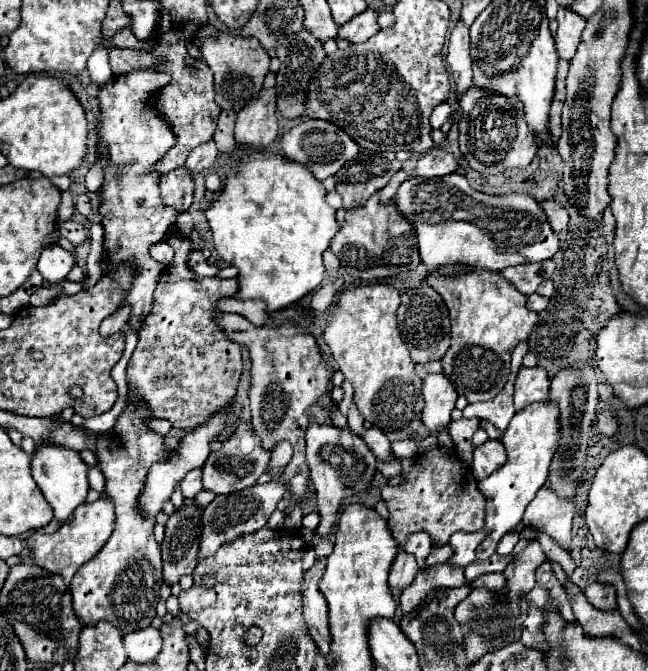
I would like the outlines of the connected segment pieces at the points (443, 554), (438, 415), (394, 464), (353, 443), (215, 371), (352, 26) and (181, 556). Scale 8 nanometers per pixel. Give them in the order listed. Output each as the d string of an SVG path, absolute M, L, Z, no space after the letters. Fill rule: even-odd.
M431 547L431 553L427 555L427 559L425 559L425 563L427 565L437 565L437 563L445 563L449 557L451 557L451 553L453 553L453 549L451 547Z
M433 373L425 377L423 381L423 401L425 401L423 425L429 431L429 435L435 435L439 439L441 447L451 447L451 439L445 427L451 421L455 399L457 399L457 393L443 373Z
M379 461L377 463L379 465L379 471L387 477L387 479L391 479L391 477L395 477L395 475L401 475L401 465L399 465L399 461Z
M311 423L305 439L307 439L307 465L311 471L311 481L317 491L317 511L321 515L321 521L315 531L319 537L329 537L341 503L347 497L361 495L373 487L377 461L359 435L351 431L343 431L339 427Z
M173 233L167 243L173 245L175 259L157 283L153 309L139 329L137 349L127 365L127 381L153 417L167 419L177 429L193 429L217 409L229 405L237 391L241 349L211 321L215 301L231 297L237 291L237 279L195 275L187 265L189 241Z
M365 9L359 17L353 17L353 21L339 27L339 37L349 43L363 43L377 31L379 31L377 13L373 9Z
M185 499L183 507L169 517L165 525L165 539L161 543L163 579L167 585L179 583L183 575L193 573L197 567L197 525L201 525L201 509L193 501Z

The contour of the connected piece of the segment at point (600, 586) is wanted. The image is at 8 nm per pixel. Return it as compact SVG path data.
M599 581L591 583L585 589L585 597L595 609L601 609L601 611L613 611L617 607L615 587L611 583L599 583Z

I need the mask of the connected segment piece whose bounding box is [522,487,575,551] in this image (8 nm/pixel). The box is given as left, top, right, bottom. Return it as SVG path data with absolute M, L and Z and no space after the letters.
M541 487L535 499L527 505L522 521L526 527L542 530L559 543L563 549L571 549L572 523L575 503L559 499L547 487Z

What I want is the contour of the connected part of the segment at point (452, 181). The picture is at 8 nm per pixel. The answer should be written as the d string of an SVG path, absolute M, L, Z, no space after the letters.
M449 173L445 177L411 177L403 181L393 197L393 205L401 209L401 215L411 221L417 241L419 241L419 255L421 261L435 269L439 265L449 263L463 263L473 265L477 269L501 271L511 265L519 263L539 263L551 259L559 249L559 239L551 231L543 209L531 195L505 195L505 197L491 197L485 193L475 191L469 181L459 173Z

